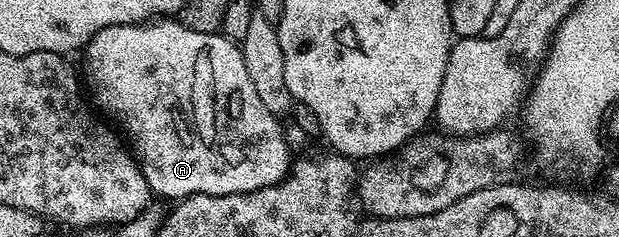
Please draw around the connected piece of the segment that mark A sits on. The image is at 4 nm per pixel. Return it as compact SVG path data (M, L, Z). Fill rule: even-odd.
M156 17L146 23L122 23L121 25L113 25L112 27L106 27L105 29L101 29L97 34L93 36L87 42L85 50L82 52L83 55L83 67L87 70L87 79L85 75L85 83L91 86L91 95L90 98L93 100L95 98L94 106L98 108L100 112L104 116L108 115L106 118L108 120L116 119L117 122L120 123L121 126L127 130L126 138L129 140L130 150L133 152L136 163L139 164L139 168L141 169L141 173L145 177L145 181L149 185L149 189L151 190L152 196L158 197L159 195L163 199L171 199L170 201L178 201L181 199L186 199L188 195L240 195L241 193L249 193L250 191L256 191L257 189L265 189L266 187L272 187L274 183L283 182L283 178L286 177L287 172L290 171L291 165L293 162L293 151L291 147L288 146L286 140L284 139L284 128L280 125L278 121L280 121L274 114L271 114L269 109L265 109L264 102L261 101L259 97L257 97L257 92L253 89L253 82L249 81L249 76L247 70L245 70L245 62L242 57L242 53L240 51L240 44L236 42L234 39L228 39L226 35L222 33L216 33L214 31L210 31L209 33L197 33L193 29L189 29L186 25L175 17Z

